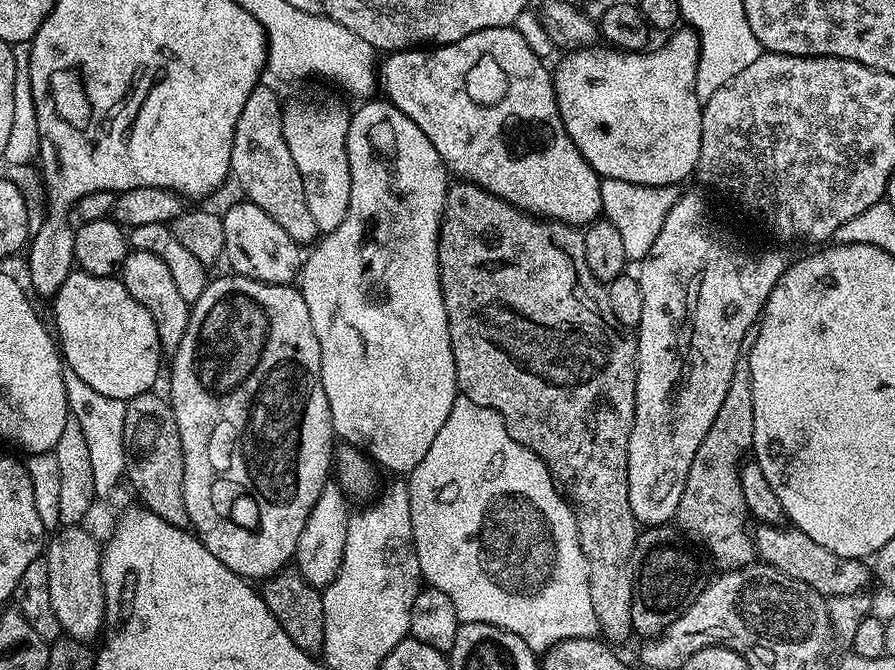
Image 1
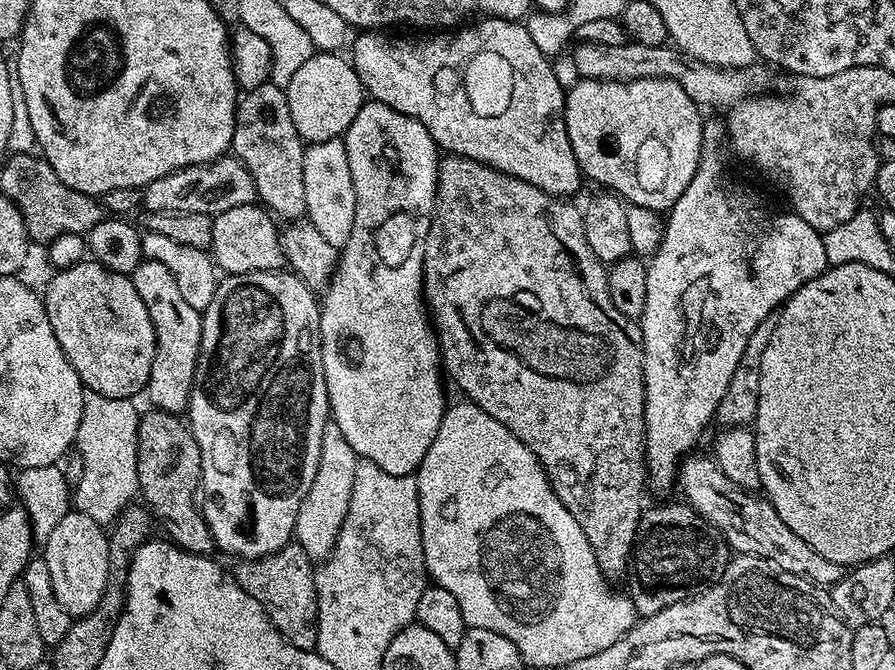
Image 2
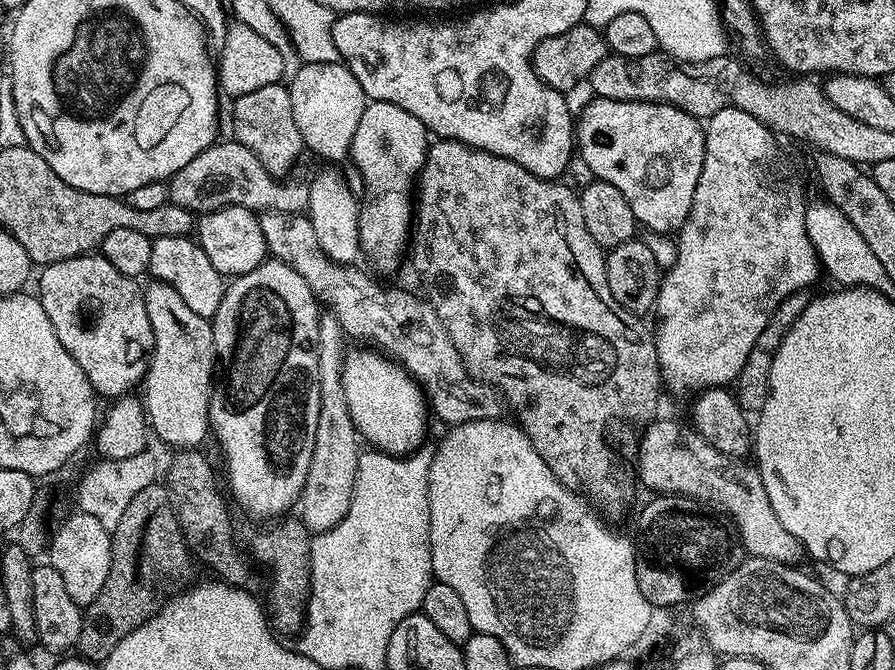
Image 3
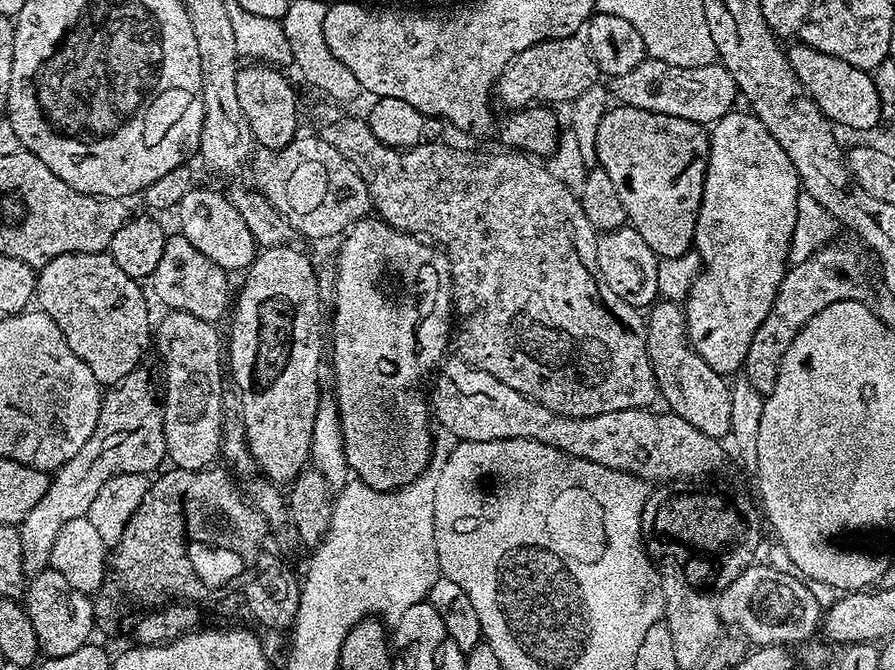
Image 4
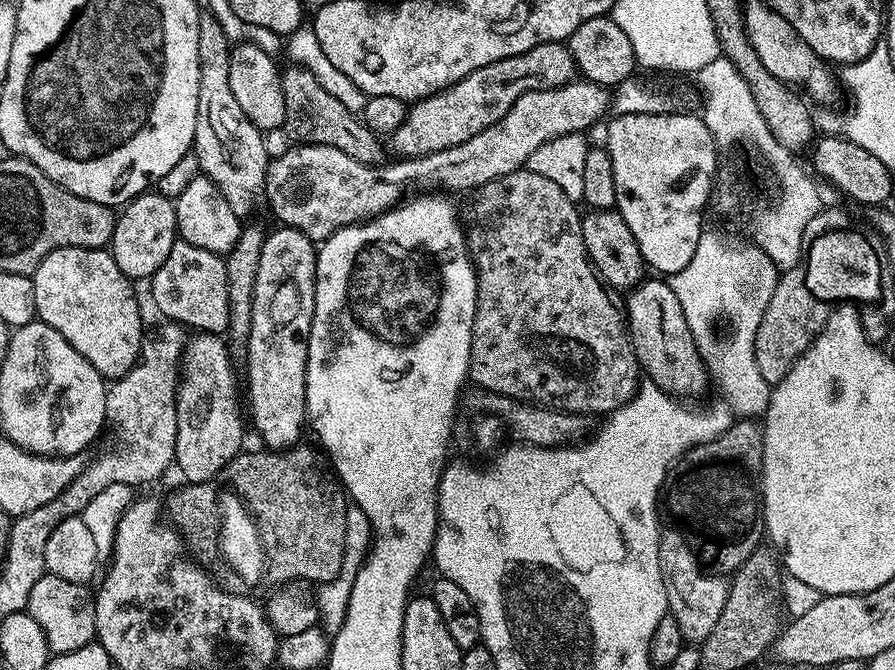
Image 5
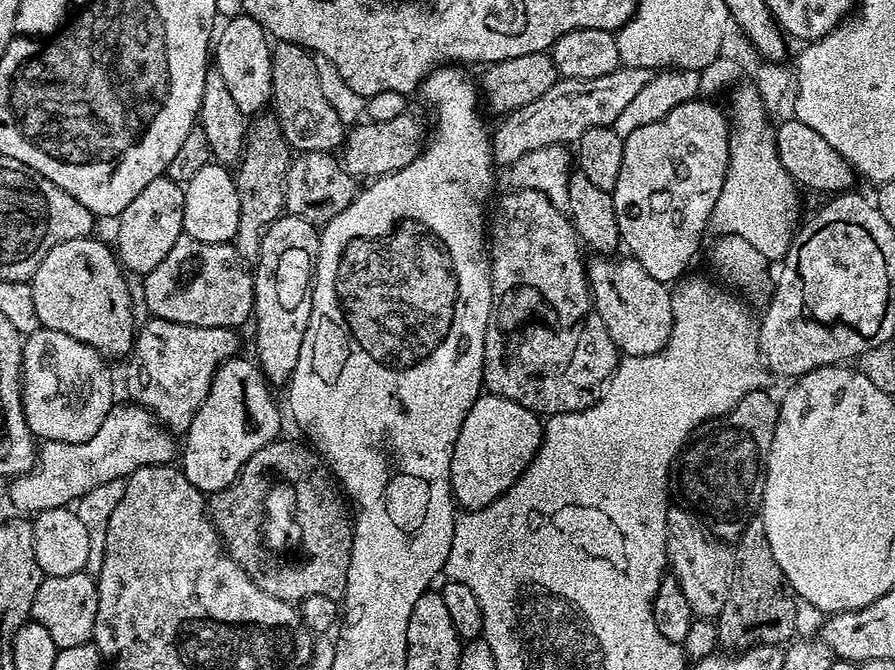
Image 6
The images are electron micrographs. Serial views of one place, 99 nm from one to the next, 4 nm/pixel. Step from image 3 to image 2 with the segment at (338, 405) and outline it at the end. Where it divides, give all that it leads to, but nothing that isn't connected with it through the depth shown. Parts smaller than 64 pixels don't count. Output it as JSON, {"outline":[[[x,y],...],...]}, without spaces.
{"outline":[[[333,422],[324,427],[322,450],[318,458],[318,474],[314,474],[314,482],[310,482],[310,490],[298,510],[295,543],[304,548],[313,562],[323,562],[334,550],[338,542],[338,534],[344,525],[346,510],[350,506],[350,498],[354,490],[354,470],[358,457],[350,448],[342,431]]]}

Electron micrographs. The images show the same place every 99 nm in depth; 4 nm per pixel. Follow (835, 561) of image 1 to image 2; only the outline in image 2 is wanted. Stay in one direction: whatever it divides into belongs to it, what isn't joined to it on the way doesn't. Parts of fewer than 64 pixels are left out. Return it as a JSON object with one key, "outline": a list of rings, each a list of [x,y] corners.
{"outline":[[[689,455],[680,466],[678,484],[679,487],[684,487],[683,499],[724,535],[724,540],[733,553],[766,558],[782,570],[798,574],[812,584],[821,586],[834,585],[845,576],[845,565],[830,562],[830,558],[822,558],[822,554],[818,554],[810,542],[798,538],[798,534],[794,534],[794,530],[782,522],[771,500],[756,492],[746,492],[730,482],[730,478],[722,474],[711,455],[696,455]]]}

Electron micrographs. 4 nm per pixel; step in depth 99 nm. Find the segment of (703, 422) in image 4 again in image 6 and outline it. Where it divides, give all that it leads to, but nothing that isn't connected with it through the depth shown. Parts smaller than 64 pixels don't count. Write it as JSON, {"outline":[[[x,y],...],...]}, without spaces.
{"outline":[[[596,258],[587,265],[588,282],[596,312],[606,322],[617,352],[633,356],[649,356],[660,352],[672,333],[672,292],[669,285],[650,278],[646,270],[631,258]]]}

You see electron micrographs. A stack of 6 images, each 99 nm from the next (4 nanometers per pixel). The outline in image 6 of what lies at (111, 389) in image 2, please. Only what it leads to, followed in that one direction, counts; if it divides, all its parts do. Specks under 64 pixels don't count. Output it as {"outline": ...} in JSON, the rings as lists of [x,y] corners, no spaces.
{"outline":[[[97,238],[62,242],[42,258],[30,281],[43,327],[70,334],[105,358],[127,357],[134,339],[131,290],[113,249]]]}

